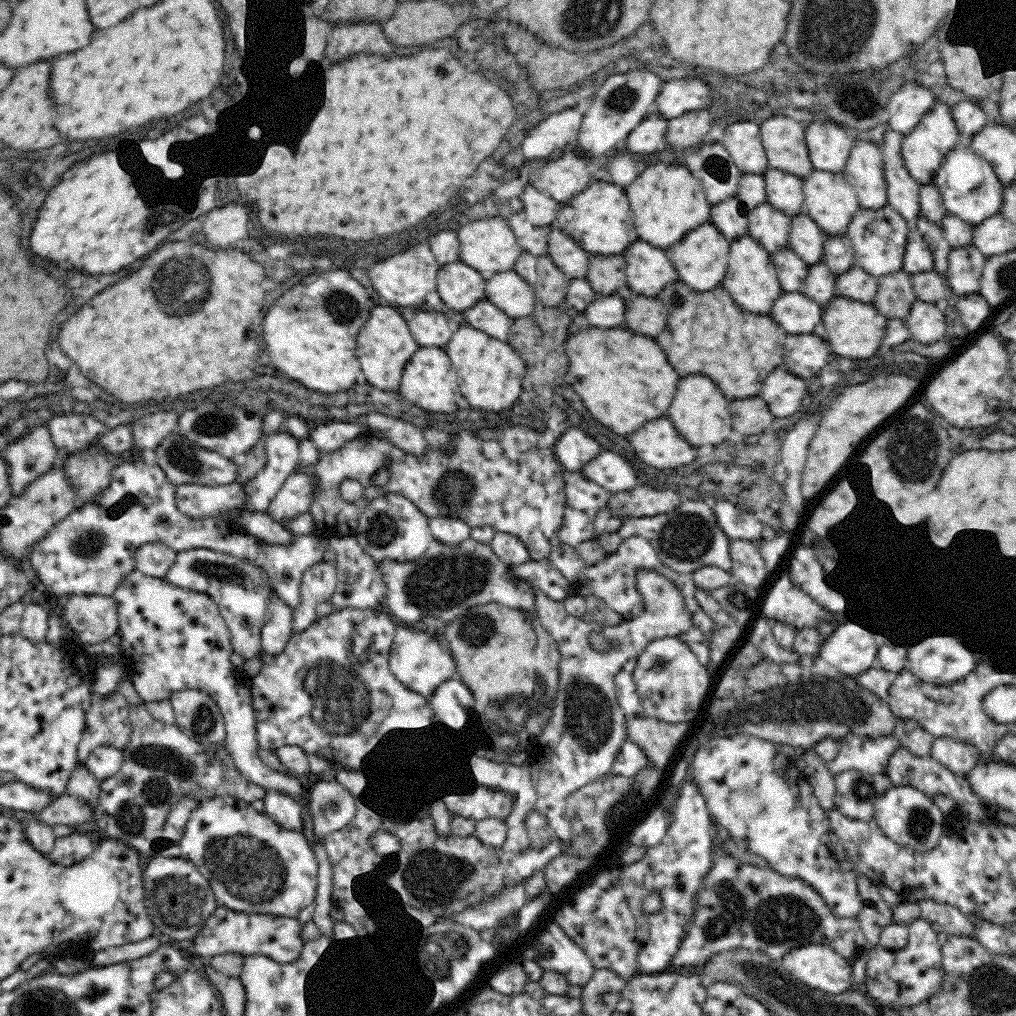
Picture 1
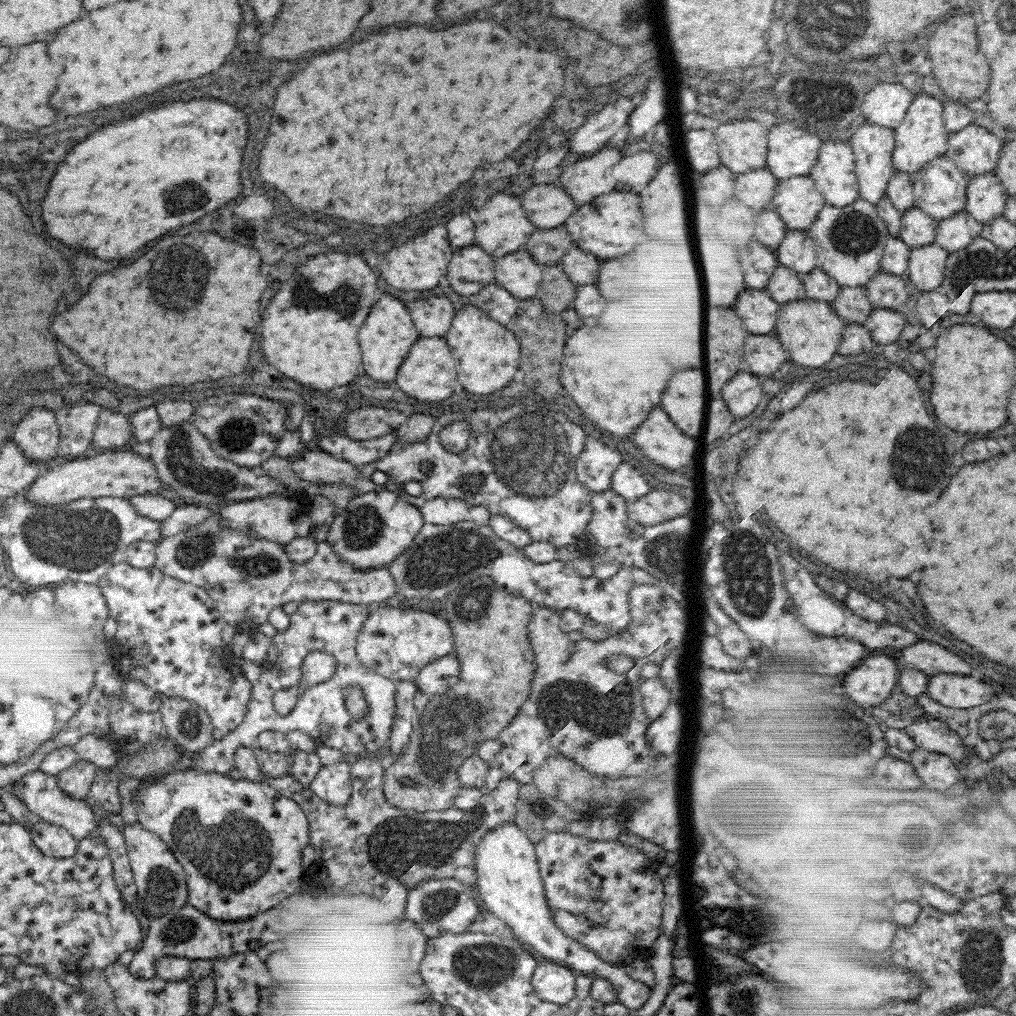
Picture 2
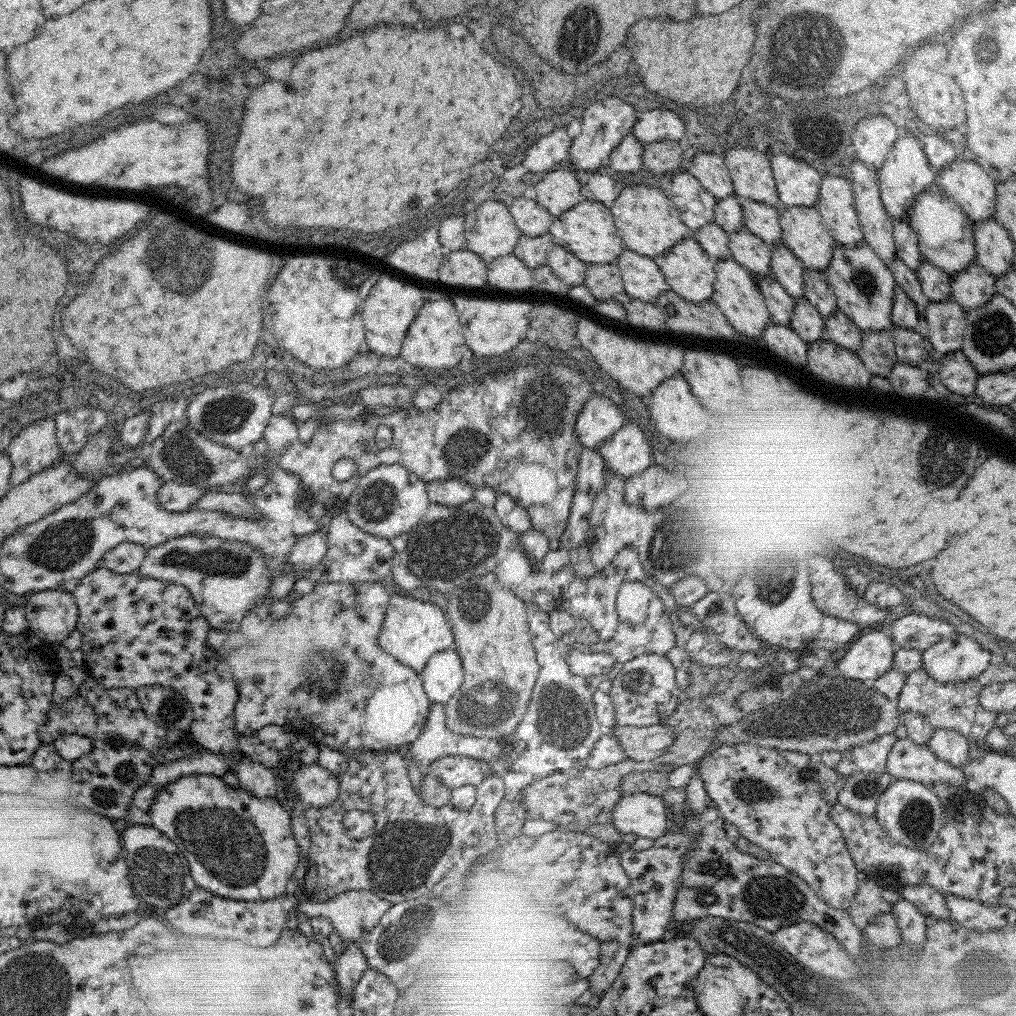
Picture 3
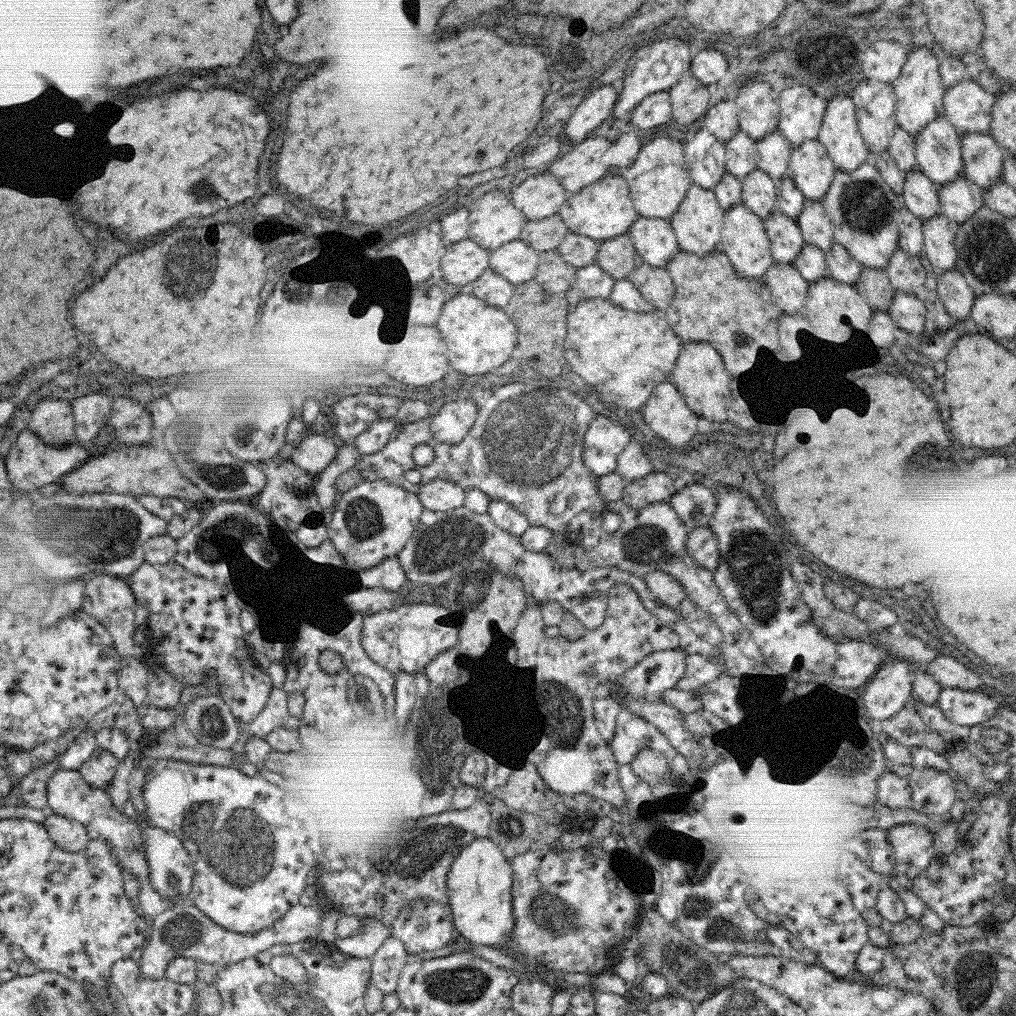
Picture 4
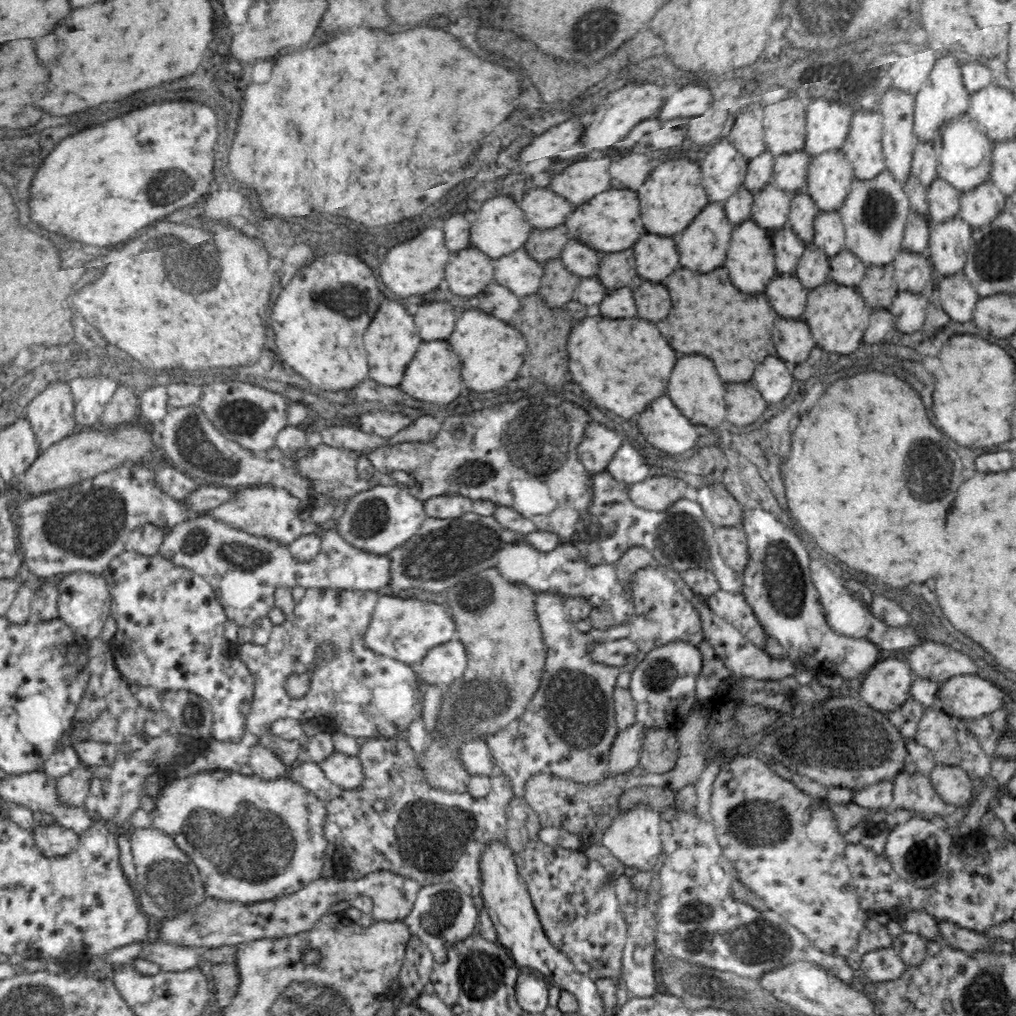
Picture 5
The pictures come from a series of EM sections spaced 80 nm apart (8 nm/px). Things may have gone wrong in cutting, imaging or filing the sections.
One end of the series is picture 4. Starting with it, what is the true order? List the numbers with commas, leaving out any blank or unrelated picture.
4, 2, 5, 3, 1

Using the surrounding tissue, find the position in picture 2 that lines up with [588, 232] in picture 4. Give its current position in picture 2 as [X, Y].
[592, 245]

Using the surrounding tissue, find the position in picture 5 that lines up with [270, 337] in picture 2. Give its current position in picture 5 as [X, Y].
[278, 327]

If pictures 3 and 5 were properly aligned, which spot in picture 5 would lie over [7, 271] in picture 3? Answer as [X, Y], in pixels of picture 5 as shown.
[1, 269]

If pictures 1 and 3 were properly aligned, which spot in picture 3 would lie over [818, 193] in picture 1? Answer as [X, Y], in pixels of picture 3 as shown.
[796, 231]

